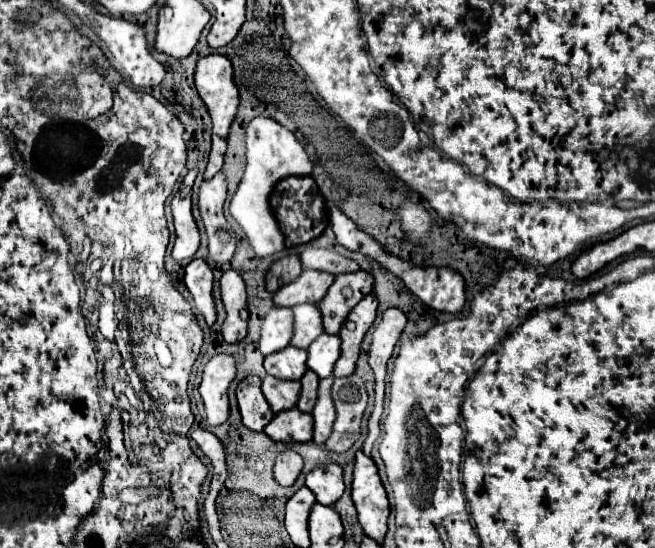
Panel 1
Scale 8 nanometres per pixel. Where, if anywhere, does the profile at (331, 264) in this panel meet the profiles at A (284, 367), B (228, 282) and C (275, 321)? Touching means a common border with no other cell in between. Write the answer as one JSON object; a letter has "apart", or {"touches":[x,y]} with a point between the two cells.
{"A":"apart","B":"apart","C":"apart"}

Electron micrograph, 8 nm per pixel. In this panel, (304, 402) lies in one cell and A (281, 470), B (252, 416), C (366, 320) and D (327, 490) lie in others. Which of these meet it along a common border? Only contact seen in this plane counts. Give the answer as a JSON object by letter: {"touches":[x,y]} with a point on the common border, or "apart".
{"A":"apart","B":"apart","C":"apart","D":"apart"}

